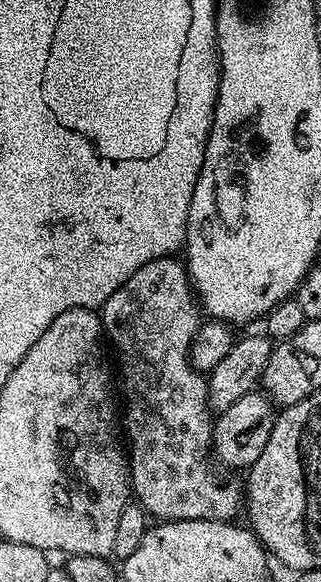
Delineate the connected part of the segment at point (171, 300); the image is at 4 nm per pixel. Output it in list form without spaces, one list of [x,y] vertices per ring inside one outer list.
[[[163,256],[162,258],[158,258],[154,262],[146,262],[146,266],[142,266],[142,270],[134,270],[134,274],[130,274],[130,278],[126,278],[126,282],[122,286],[118,286],[118,290],[114,290],[114,294],[110,294],[110,298],[102,305],[102,323],[104,326],[104,335],[106,337],[107,343],[109,345],[112,344],[116,347],[116,356],[120,359],[120,372],[118,368],[118,376],[124,379],[124,400],[128,405],[123,405],[122,408],[122,424],[128,427],[128,436],[126,432],[126,448],[130,453],[130,488],[134,493],[135,499],[138,501],[141,508],[144,509],[145,513],[149,517],[155,518],[157,521],[163,522],[165,520],[227,520],[231,521],[233,518],[236,518],[236,515],[241,515],[242,505],[246,500],[246,492],[245,489],[240,489],[240,480],[236,476],[223,476],[220,472],[215,472],[214,469],[211,468],[210,465],[207,464],[206,461],[200,460],[200,448],[208,448],[211,449],[214,444],[214,412],[210,407],[208,402],[208,381],[206,379],[205,373],[196,371],[195,368],[192,367],[192,360],[188,356],[188,347],[192,344],[192,339],[196,337],[197,332],[200,331],[202,327],[202,319],[200,320],[200,316],[202,317],[201,309],[198,307],[197,297],[194,295],[194,285],[191,280],[188,279],[188,269],[185,267],[183,263],[180,264],[176,261],[176,258],[172,256]]]

